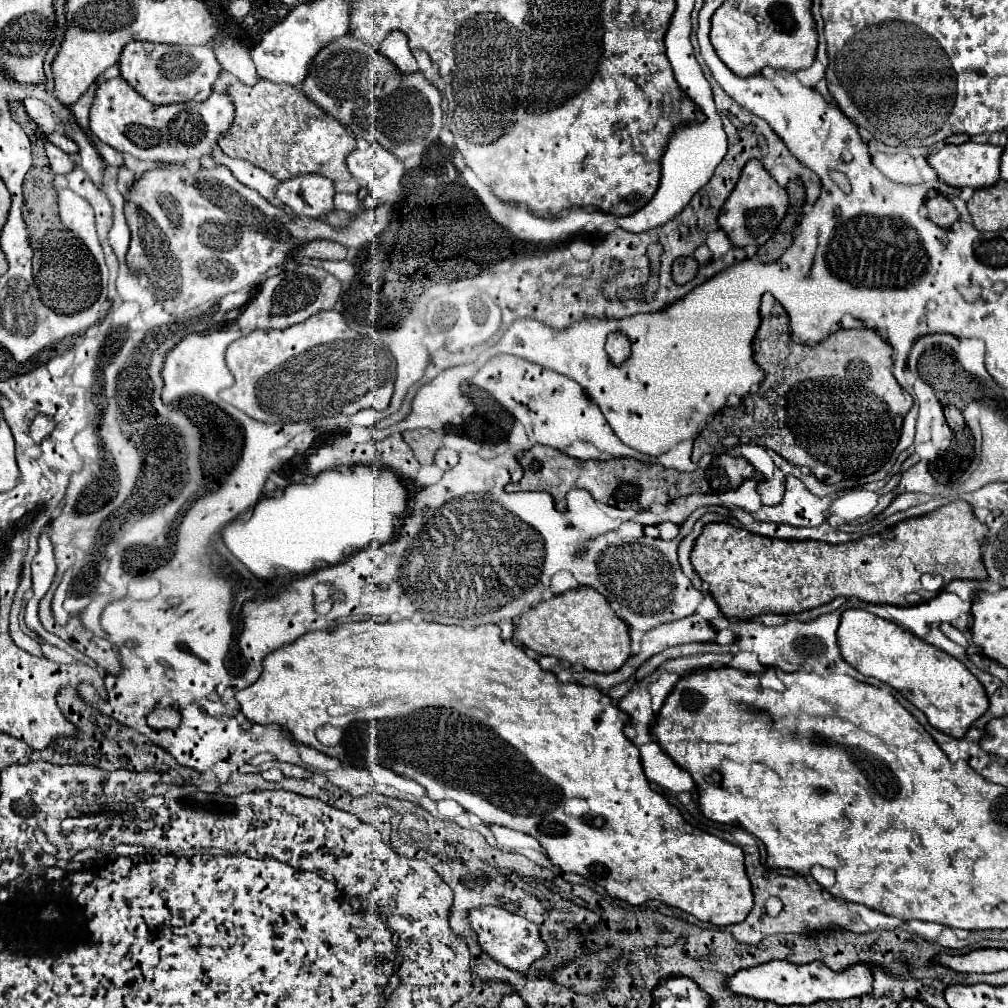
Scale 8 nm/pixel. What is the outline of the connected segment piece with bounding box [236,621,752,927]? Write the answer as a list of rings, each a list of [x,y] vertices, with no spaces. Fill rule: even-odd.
[[[376,621],[342,623],[342,625],[336,625],[336,627],[330,629],[330,631],[328,631],[328,629],[326,629],[326,631],[310,631],[310,633],[306,633],[304,637],[300,637],[300,639],[296,639],[296,641],[292,641],[292,643],[288,643],[288,645],[276,649],[276,651],[272,651],[270,655],[266,655],[262,667],[264,667],[264,669],[262,669],[262,675],[258,677],[258,681],[252,683],[250,687],[246,687],[246,689],[242,689],[242,691],[236,693],[236,701],[240,703],[240,711],[242,711],[250,721],[254,721],[254,723],[264,723],[264,725],[276,723],[276,725],[280,725],[284,731],[288,731],[290,737],[292,737],[294,741],[298,741],[298,743],[302,743],[302,745],[308,745],[308,747],[312,747],[312,749],[316,749],[316,751],[320,751],[320,753],[324,753],[324,755],[328,755],[328,757],[336,757],[336,759],[340,759],[340,763],[342,763],[344,767],[366,769],[368,765],[374,763],[374,765],[382,765],[382,767],[386,767],[386,769],[392,769],[394,773],[404,775],[404,777],[410,777],[410,779],[414,779],[416,783],[420,783],[420,785],[428,791],[428,797],[434,799],[434,801],[440,801],[440,799],[454,799],[454,801],[460,803],[468,813],[478,815],[478,817],[480,817],[484,823],[488,823],[488,825],[504,825],[504,827],[510,827],[510,829],[516,829],[516,831],[528,833],[528,835],[532,835],[532,837],[536,837],[536,839],[540,841],[540,845],[542,845],[542,849],[546,851],[546,855],[548,855],[548,859],[552,861],[552,865],[560,867],[564,873],[578,873],[578,875],[586,877],[588,881],[594,881],[596,885],[604,887],[606,893],[608,893],[610,897],[624,899],[624,901],[628,901],[628,903],[632,903],[632,905],[642,905],[642,903],[648,901],[648,899],[658,899],[658,901],[662,901],[662,903],[666,903],[666,905],[670,905],[670,907],[678,907],[678,909],[682,909],[682,911],[694,915],[696,919],[700,919],[700,921],[708,921],[708,923],[712,923],[712,925],[716,925],[716,927],[726,927],[726,925],[730,925],[730,923],[740,923],[740,921],[746,919],[746,915],[748,915],[750,909],[752,909],[752,891],[750,891],[750,881],[748,881],[746,871],[744,871],[744,857],[742,857],[744,853],[742,853],[742,849],[740,849],[738,845],[726,843],[726,841],[722,841],[722,839],[718,839],[718,837],[714,837],[714,835],[708,835],[708,833],[704,833],[704,831],[700,831],[700,829],[688,825],[688,823],[680,817],[678,809],[674,809],[674,807],[672,807],[672,805],[670,805],[670,803],[668,803],[668,801],[666,801],[658,791],[654,791],[654,789],[650,787],[648,779],[644,777],[642,765],[640,765],[640,753],[638,753],[638,747],[632,745],[632,741],[628,741],[628,739],[624,737],[624,733],[622,733],[622,729],[624,729],[624,725],[626,725],[626,721],[628,721],[628,715],[622,713],[616,705],[612,705],[610,697],[604,695],[602,691],[598,691],[596,687],[584,687],[584,685],[578,685],[578,683],[560,683],[552,671],[542,671],[540,665],[538,665],[538,661],[534,661],[532,657],[528,657],[528,655],[526,655],[522,649],[518,649],[512,641],[504,641],[504,639],[500,637],[500,627],[498,627],[498,625],[478,625],[478,627],[474,627],[474,629],[464,629],[464,627],[454,627],[454,625],[436,625],[436,623],[426,623],[426,621],[420,621],[420,623],[412,623],[412,621],[398,621],[398,623],[376,623]],[[324,725],[340,727],[340,729],[344,731],[344,737],[342,737],[340,745],[336,745],[336,747],[326,747],[326,745],[322,745],[322,743],[316,739],[316,731],[318,731],[320,727],[324,727]],[[572,797],[586,799],[586,803],[590,805],[590,811],[588,811],[586,817],[576,819],[576,817],[566,815],[566,811],[564,811],[564,803],[566,803],[568,799],[572,799]]]

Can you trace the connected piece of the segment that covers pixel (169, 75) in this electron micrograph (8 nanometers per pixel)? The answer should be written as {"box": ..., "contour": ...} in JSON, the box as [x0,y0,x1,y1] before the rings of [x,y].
{"box":[120,43,222,105],"contour":[[[128,43],[120,55],[120,75],[136,93],[148,99],[152,105],[172,105],[188,101],[206,101],[212,93],[212,83],[218,79],[222,67],[214,57],[210,45],[180,47],[158,43]]]}

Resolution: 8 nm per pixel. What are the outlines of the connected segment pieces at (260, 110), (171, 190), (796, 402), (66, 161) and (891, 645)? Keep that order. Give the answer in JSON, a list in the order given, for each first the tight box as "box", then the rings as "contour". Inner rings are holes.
[{"box":[220,79,360,193],"contour":[[[258,79],[252,87],[236,81],[228,85],[226,91],[236,107],[236,117],[228,137],[220,141],[220,149],[228,157],[250,161],[272,173],[278,181],[300,173],[316,173],[332,179],[338,193],[358,193],[360,183],[346,167],[348,153],[356,149],[354,137],[348,135],[338,119],[322,113],[322,109],[298,87]]]},{"box":[126,165,388,315],"contour":[[[170,165],[166,169],[152,169],[144,173],[132,187],[126,199],[126,221],[132,231],[132,241],[128,249],[128,267],[134,271],[144,271],[158,295],[158,301],[172,315],[186,313],[194,307],[210,307],[226,293],[240,291],[248,285],[256,285],[270,267],[288,261],[288,255],[314,239],[332,239],[348,249],[360,249],[372,241],[388,225],[388,205],[378,205],[376,209],[364,213],[348,229],[336,231],[320,219],[298,219],[288,215],[284,209],[270,205],[256,191],[242,185],[230,169],[218,165],[214,169],[200,169],[196,177],[188,173],[184,165]]]},{"box":[692,329,910,483],"contour":[[[840,329],[820,341],[818,349],[812,347],[812,377],[808,381],[762,381],[758,391],[744,397],[738,405],[742,415],[732,415],[732,407],[714,415],[694,439],[692,461],[700,461],[704,453],[724,453],[724,447],[752,443],[776,451],[796,467],[808,467],[824,483],[838,483],[842,479],[870,475],[890,459],[910,407],[910,393],[892,377],[892,347],[874,329]]]},{"box":[44,135,74,173],"contour":[[[44,135],[44,147],[46,147],[46,155],[50,159],[50,167],[54,173],[70,173],[74,161],[70,159],[68,153],[64,153],[60,147],[56,147],[46,135]]]},{"box":[836,609,988,739],"contour":[[[844,609],[836,635],[840,655],[846,663],[862,675],[874,677],[902,693],[902,697],[906,697],[928,717],[934,729],[946,735],[960,739],[968,731],[968,725],[972,725],[972,721],[988,709],[984,687],[962,661],[924,643],[892,621],[864,609]]]}]

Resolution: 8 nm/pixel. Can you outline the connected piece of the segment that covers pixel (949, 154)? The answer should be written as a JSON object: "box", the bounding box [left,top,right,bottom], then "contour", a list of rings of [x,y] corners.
{"box":[928,141,1002,189],"contour":[[[968,141],[964,145],[944,145],[944,149],[940,149],[936,153],[930,153],[928,155],[928,165],[938,173],[938,179],[944,181],[946,185],[960,187],[960,189],[962,187],[978,189],[978,187],[994,185],[998,181],[1000,153],[1002,153],[1002,147],[998,147],[998,145],[990,145],[990,143],[978,145],[978,143]]]}

